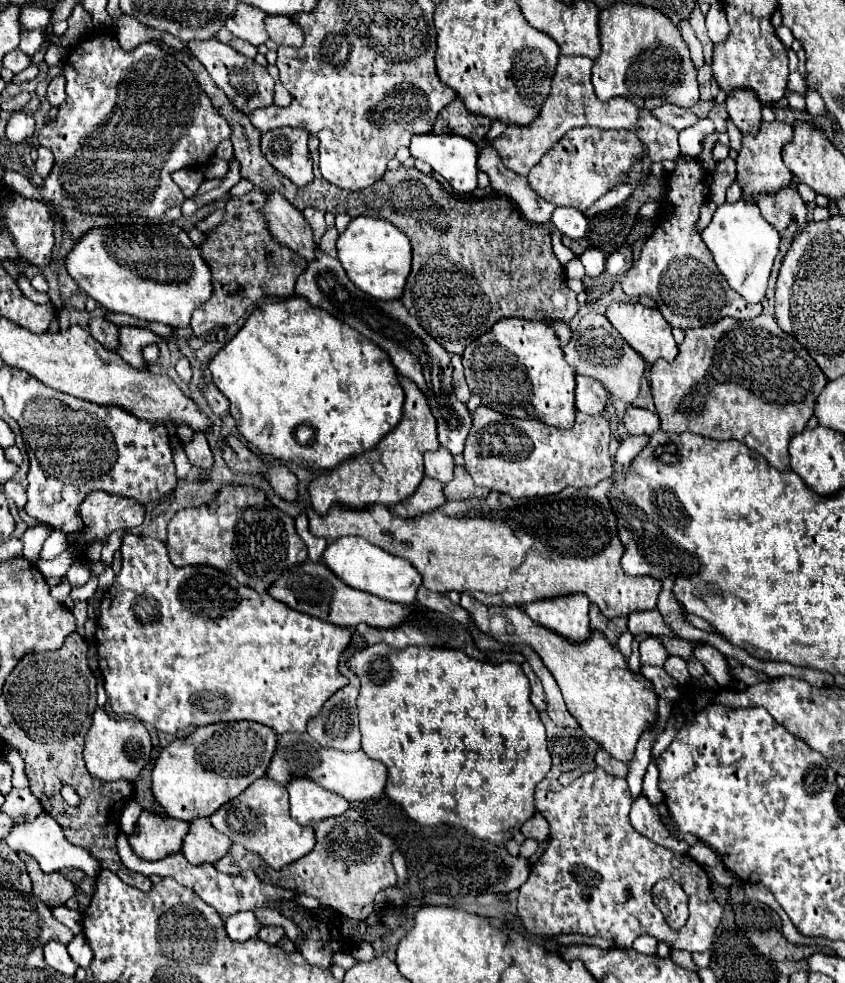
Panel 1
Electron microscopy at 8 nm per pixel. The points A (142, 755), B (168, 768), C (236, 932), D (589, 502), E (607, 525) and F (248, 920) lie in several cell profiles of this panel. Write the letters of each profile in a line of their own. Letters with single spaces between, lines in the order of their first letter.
A
B
C F
D E

